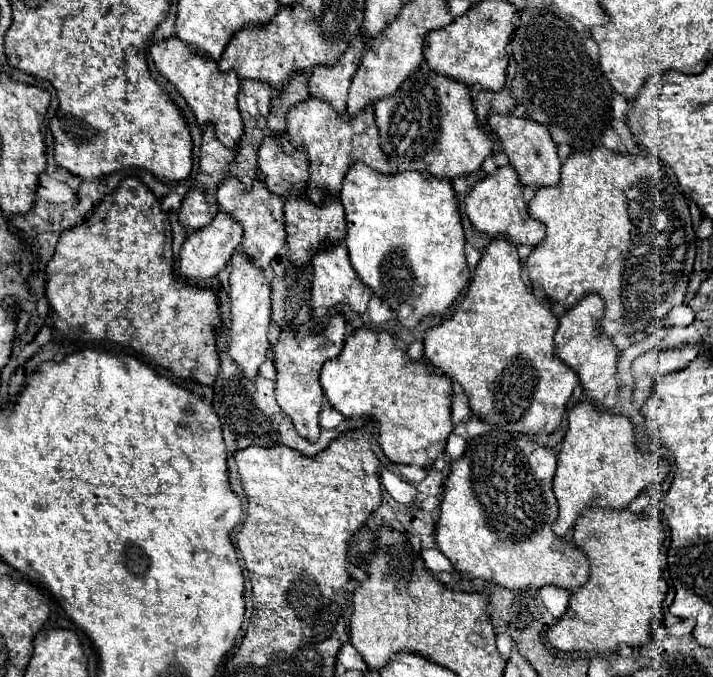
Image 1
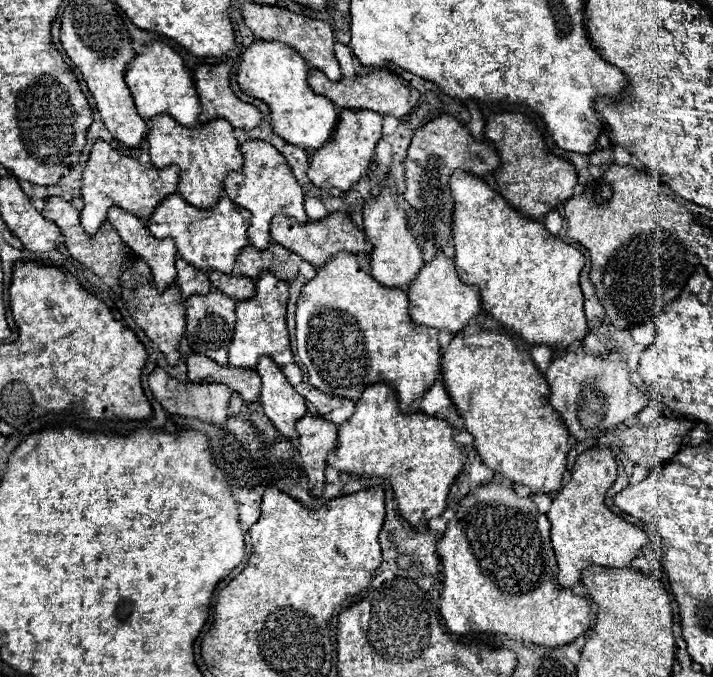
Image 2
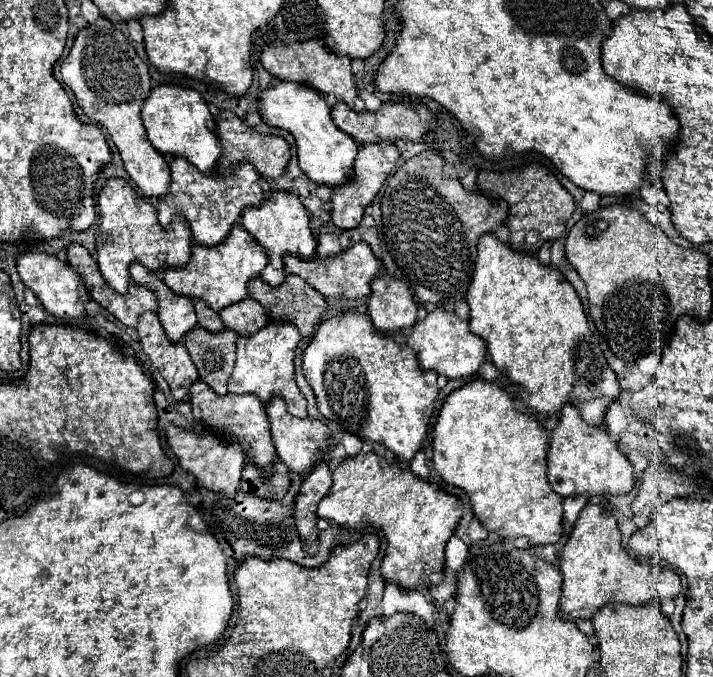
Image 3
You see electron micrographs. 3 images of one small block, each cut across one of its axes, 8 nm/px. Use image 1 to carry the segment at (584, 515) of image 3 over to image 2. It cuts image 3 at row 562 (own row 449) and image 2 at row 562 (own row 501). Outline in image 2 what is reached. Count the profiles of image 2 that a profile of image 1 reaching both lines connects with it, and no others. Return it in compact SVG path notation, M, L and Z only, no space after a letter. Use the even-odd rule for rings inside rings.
M594 446L582 452L572 468L572 480L560 488L546 512L552 522L550 538L558 560L558 584L564 588L572 588L588 566L630 568L632 560L646 546L646 532L628 524L604 504L604 496L614 484L616 472L618 466L610 448Z

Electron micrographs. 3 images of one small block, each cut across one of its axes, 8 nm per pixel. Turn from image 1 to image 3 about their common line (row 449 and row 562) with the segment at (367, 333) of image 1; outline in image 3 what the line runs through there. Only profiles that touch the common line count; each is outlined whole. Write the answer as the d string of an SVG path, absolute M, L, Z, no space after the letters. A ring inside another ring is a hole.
M360 452L354 458L346 458L334 470L332 478L334 484L328 496L318 504L318 518L350 530L366 526L382 530L388 548L380 564L380 578L404 590L420 592L430 588L430 576L444 572L444 546L464 514L462 500L426 480L418 480L408 468L390 464L374 452Z

